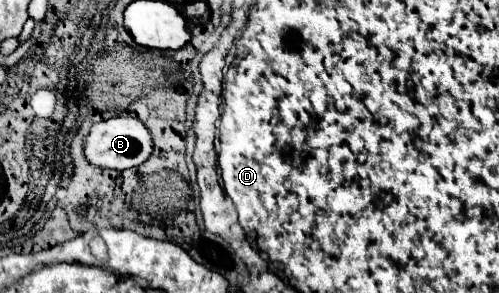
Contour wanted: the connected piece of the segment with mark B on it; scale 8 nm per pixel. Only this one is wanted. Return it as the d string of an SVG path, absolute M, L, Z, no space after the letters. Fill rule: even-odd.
M112 117L96 123L90 129L90 135L86 137L86 145L84 145L86 159L92 165L104 167L104 169L116 169L116 171L142 165L150 157L152 149L154 149L154 143L148 127L136 117Z

